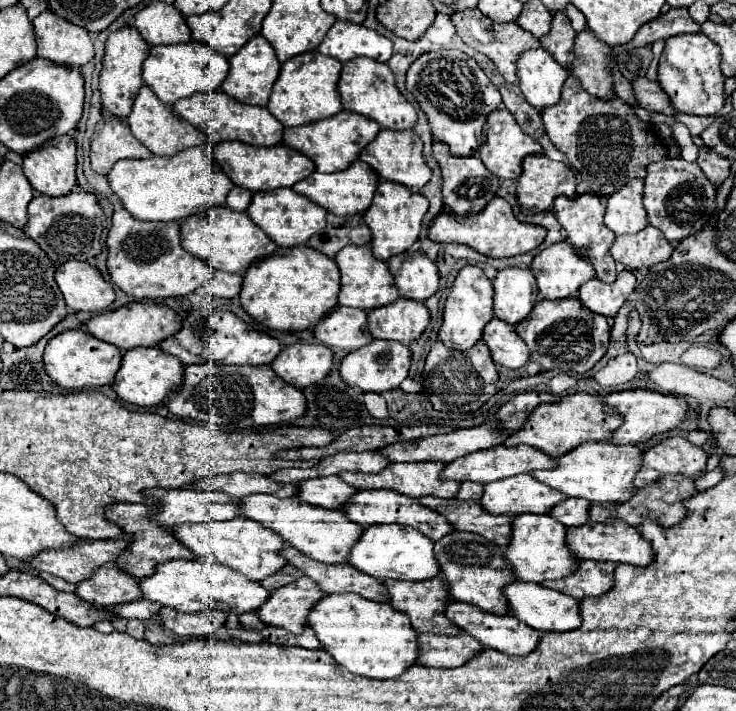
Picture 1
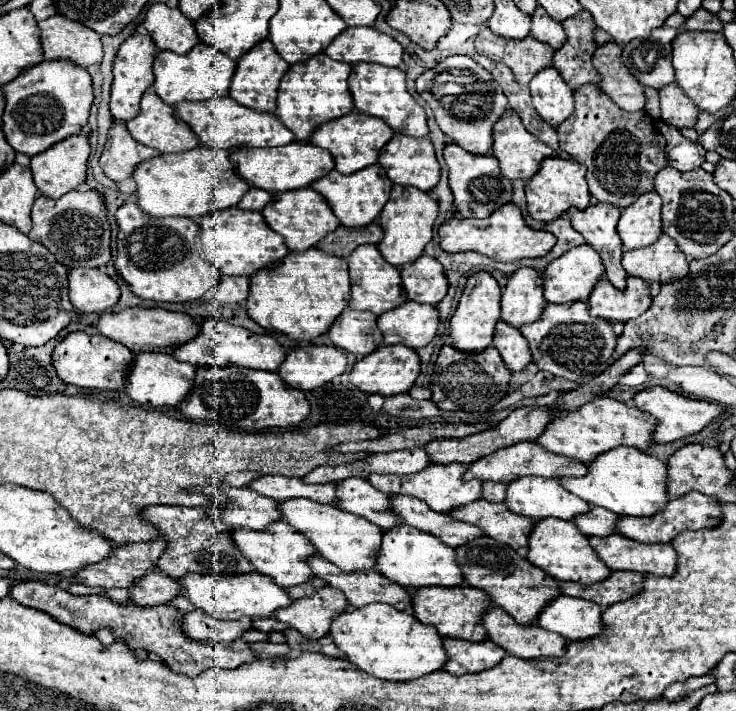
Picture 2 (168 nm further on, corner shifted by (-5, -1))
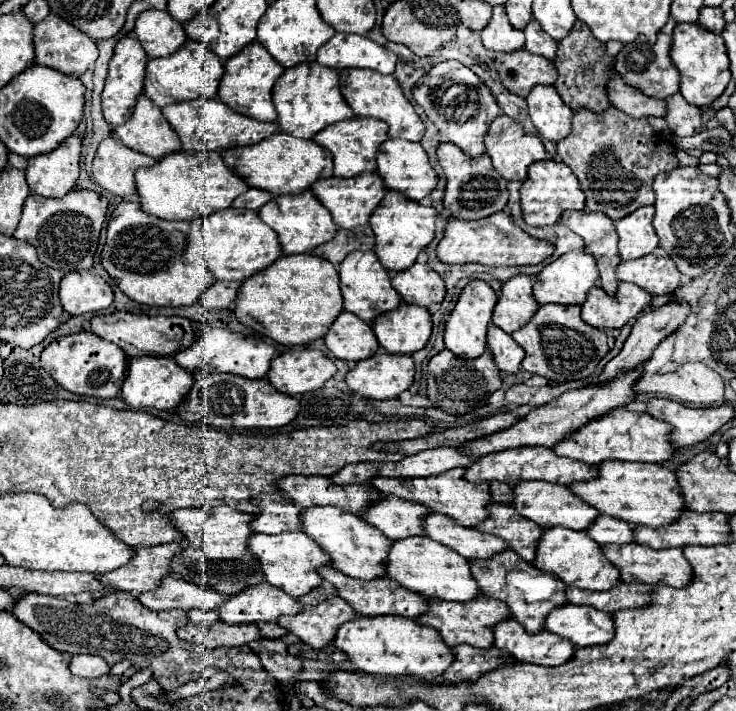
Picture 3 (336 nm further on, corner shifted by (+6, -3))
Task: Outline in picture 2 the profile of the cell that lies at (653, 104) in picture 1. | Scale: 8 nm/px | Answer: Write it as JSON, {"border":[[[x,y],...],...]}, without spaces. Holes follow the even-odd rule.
{"border":[[[674,82],[660,90],[660,108],[662,120],[674,128],[694,128],[700,114],[696,104],[692,104],[692,100],[688,100]]]}

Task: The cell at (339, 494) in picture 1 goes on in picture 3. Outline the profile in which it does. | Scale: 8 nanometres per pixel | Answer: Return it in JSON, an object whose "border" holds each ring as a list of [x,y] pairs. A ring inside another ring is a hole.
{"border":[[[381,496],[377,502],[371,502],[363,512],[361,518],[381,530],[389,540],[407,538],[407,536],[423,536],[421,518],[429,510],[419,506],[417,502]]]}

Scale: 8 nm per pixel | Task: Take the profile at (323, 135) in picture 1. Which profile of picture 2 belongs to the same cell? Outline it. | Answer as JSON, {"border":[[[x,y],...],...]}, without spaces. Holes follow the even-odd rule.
{"border":[[[350,112],[344,118],[336,118],[332,122],[322,124],[312,136],[310,142],[318,144],[320,148],[326,148],[336,162],[336,170],[340,174],[352,174],[366,166],[372,166],[378,162],[380,148],[394,136],[394,130],[380,118],[368,116],[362,112]]]}

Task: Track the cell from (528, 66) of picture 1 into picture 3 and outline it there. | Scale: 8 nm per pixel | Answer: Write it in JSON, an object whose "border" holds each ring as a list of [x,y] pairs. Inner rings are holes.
{"border":[[[533,86],[525,100],[529,106],[531,122],[543,140],[557,142],[569,134],[573,110],[565,106],[553,86]]]}

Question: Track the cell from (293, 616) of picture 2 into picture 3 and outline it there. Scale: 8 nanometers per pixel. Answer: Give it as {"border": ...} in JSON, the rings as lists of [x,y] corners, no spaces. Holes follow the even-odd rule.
{"border":[[[333,596],[319,602],[317,606],[301,610],[295,616],[281,616],[277,624],[299,636],[303,644],[309,644],[311,648],[323,648],[333,640],[337,626],[355,616],[355,610],[351,610],[343,598]]]}

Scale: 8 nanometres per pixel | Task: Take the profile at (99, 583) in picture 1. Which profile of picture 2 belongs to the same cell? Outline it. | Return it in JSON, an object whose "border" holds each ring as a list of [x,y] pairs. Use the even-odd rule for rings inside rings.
{"border":[[[160,570],[148,572],[130,588],[130,600],[140,606],[168,604],[182,594],[182,584],[176,578],[164,576]]]}

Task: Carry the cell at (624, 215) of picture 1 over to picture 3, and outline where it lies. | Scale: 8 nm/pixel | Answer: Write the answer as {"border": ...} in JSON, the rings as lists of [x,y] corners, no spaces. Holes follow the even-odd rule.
{"border":[[[641,206],[641,210],[631,212],[615,222],[619,234],[619,256],[621,260],[635,260],[653,252],[659,238],[653,230],[651,218],[655,214],[653,206]]]}

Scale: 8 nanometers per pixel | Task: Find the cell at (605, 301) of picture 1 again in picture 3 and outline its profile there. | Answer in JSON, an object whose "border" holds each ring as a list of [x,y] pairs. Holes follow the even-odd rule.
{"border":[[[619,282],[617,294],[609,296],[603,288],[593,286],[581,306],[581,318],[599,328],[621,328],[651,306],[651,294],[637,284]]]}

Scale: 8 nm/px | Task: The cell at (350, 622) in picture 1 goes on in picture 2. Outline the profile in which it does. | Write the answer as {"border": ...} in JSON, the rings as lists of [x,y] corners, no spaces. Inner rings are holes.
{"border":[[[368,604],[342,612],[332,620],[330,636],[352,664],[382,680],[414,680],[444,668],[448,662],[442,646],[444,638],[438,638],[436,628],[418,622],[414,616],[400,612],[390,604]]]}

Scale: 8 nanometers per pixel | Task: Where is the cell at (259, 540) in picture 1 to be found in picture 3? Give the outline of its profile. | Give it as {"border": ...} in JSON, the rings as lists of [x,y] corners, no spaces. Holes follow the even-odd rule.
{"border":[[[255,532],[249,536],[247,548],[253,554],[253,558],[261,564],[265,580],[285,590],[293,598],[299,598],[311,592],[315,586],[319,586],[321,576],[317,574],[317,568],[323,564],[329,564],[329,556],[305,532],[281,532],[281,534],[257,534]]]}

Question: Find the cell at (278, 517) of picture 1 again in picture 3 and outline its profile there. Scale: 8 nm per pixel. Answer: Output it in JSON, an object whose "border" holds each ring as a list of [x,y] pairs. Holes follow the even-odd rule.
{"border":[[[311,506],[301,512],[301,530],[313,538],[329,556],[333,568],[351,578],[377,578],[377,574],[385,576],[385,550],[389,550],[389,542],[377,528],[365,524],[357,514],[343,512],[331,506]]]}

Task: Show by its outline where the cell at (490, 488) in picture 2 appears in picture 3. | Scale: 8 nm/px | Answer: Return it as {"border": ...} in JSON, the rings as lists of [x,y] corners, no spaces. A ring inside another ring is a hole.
{"border":[[[491,482],[491,502],[499,504],[511,504],[511,488],[503,482]]]}

